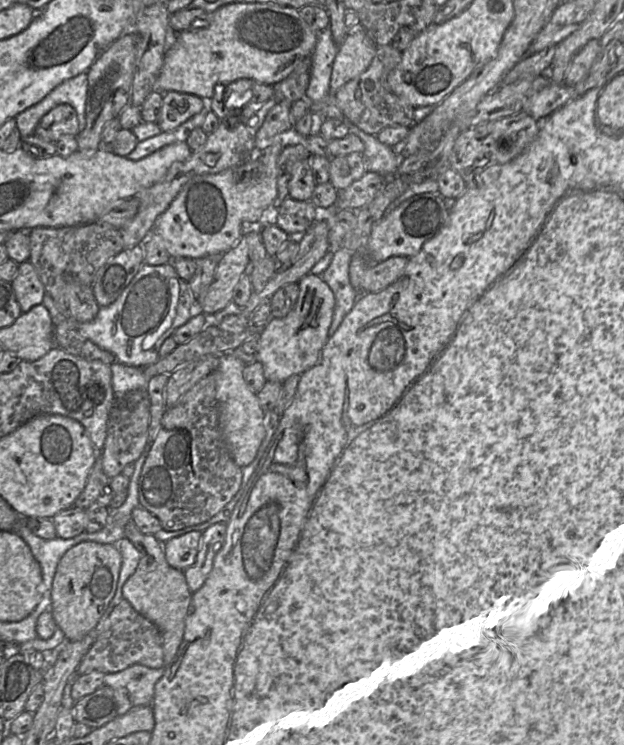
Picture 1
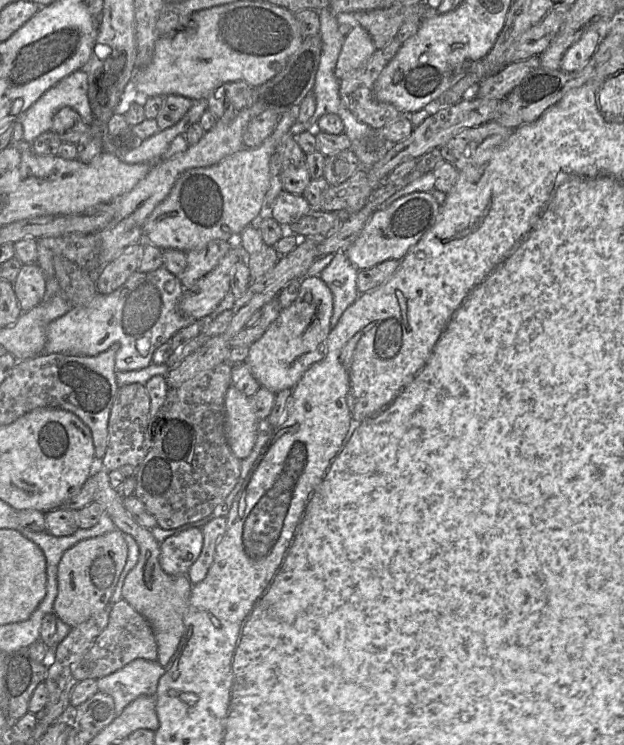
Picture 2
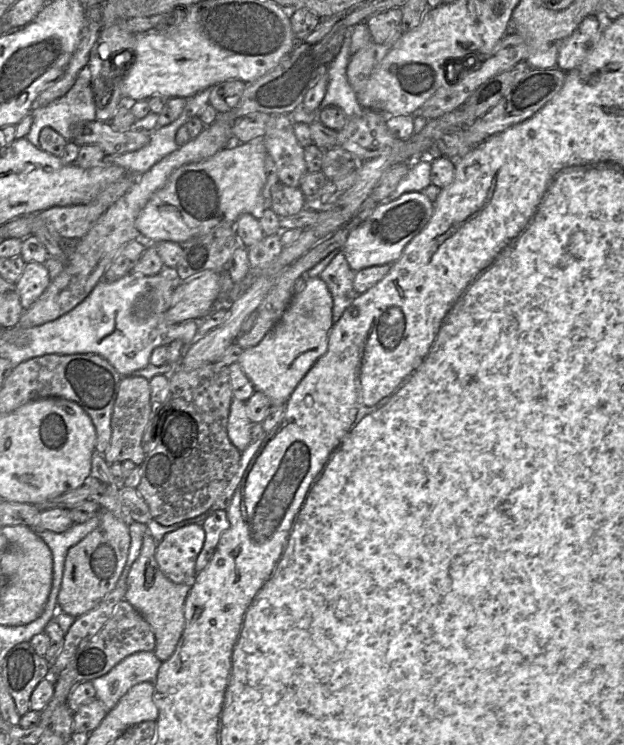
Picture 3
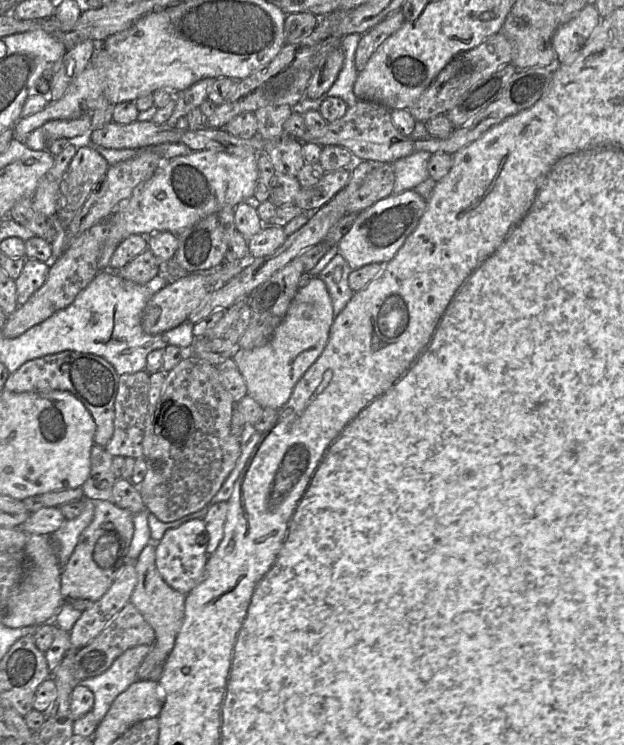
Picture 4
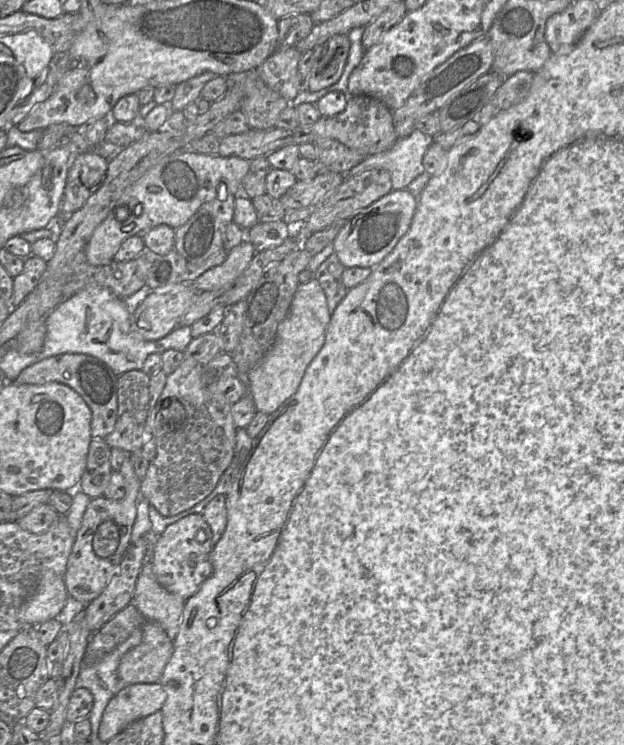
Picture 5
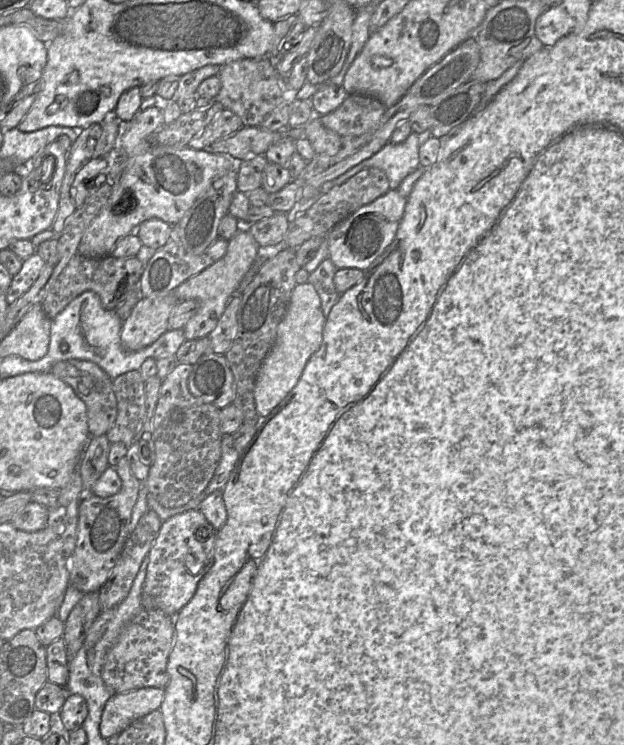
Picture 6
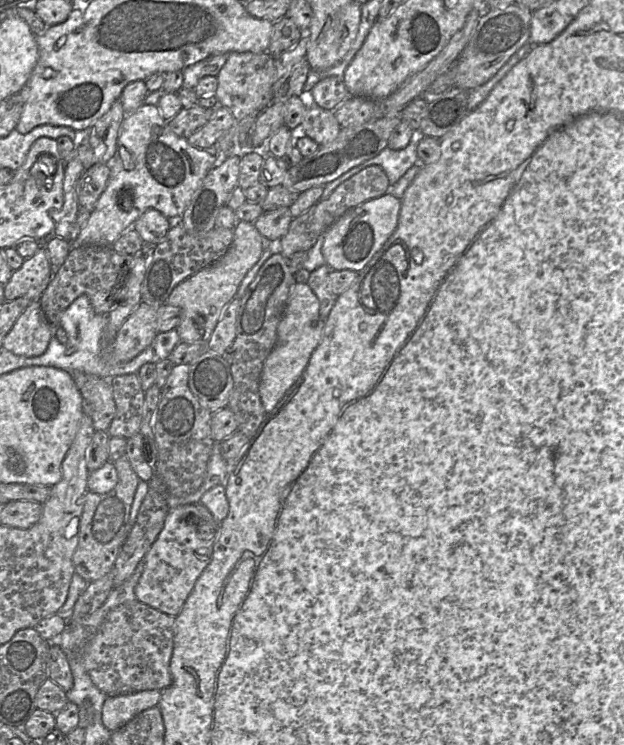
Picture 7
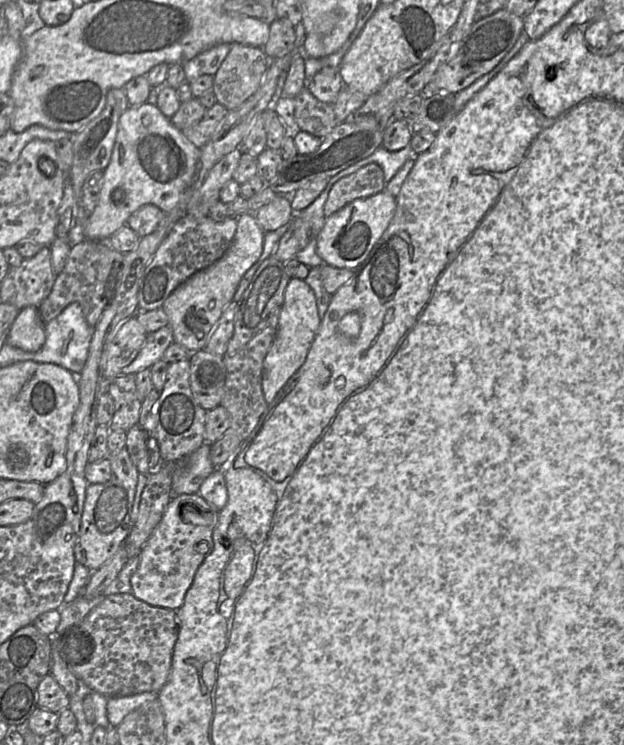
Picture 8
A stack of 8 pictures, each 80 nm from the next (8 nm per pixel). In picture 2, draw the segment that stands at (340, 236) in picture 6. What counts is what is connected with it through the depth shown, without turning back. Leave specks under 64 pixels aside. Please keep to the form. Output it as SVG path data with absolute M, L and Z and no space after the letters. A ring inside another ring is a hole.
M414 192L388 207L383 205L373 212L345 254L359 271L372 268L386 260L401 261L409 249L433 226L440 210L441 205L429 192Z

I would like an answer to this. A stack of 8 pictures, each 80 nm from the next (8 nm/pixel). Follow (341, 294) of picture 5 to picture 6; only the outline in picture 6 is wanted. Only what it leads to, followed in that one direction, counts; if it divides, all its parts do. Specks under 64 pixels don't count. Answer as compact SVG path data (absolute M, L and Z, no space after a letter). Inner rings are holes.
M326 258L308 277L308 282L314 286L320 297L321 309L325 318L341 295L334 285L334 275L337 270L338 268L330 258Z

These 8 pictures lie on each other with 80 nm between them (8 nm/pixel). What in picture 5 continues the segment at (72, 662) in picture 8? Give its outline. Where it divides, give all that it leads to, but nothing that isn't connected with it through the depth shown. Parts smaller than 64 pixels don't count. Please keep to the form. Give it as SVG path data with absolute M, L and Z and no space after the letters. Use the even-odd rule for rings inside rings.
M146 620L141 630L141 643L125 653L118 666L118 677L125 687L158 683L173 653L173 640L157 622Z

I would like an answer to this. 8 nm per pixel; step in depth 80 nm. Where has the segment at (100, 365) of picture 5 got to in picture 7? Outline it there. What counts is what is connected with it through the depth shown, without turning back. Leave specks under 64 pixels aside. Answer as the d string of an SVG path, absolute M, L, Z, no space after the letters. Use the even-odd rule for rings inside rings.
M80 371L71 375L85 401L85 412L92 418L95 431L107 431L116 414L109 379Z

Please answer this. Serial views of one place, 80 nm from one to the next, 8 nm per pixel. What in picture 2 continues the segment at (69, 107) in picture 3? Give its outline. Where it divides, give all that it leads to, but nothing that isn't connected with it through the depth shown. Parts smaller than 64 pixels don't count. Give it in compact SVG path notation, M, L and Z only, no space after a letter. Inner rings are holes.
M77 70L47 90L20 117L23 140L32 142L42 133L51 131L53 116L63 107L74 109L86 124L92 124L94 116L88 99L88 76Z

